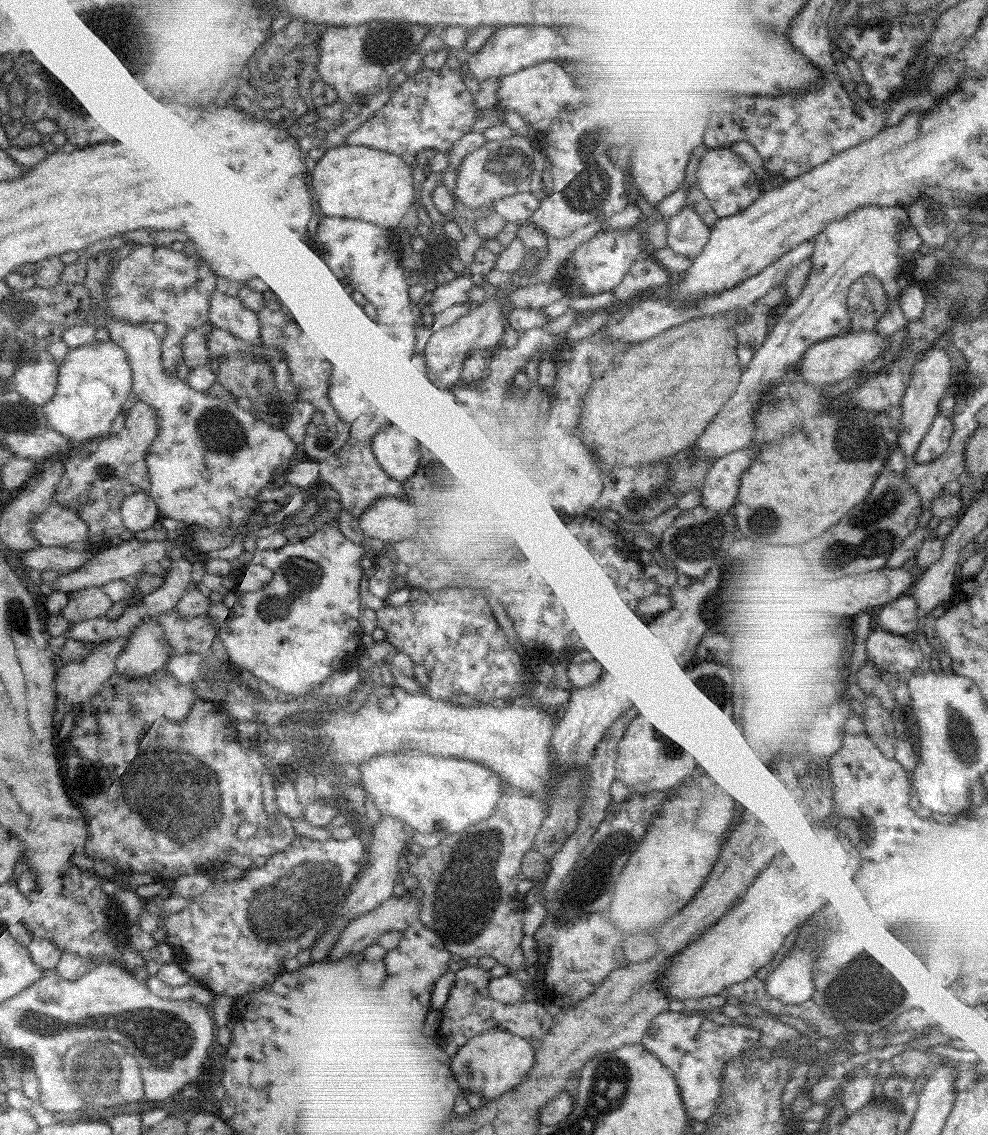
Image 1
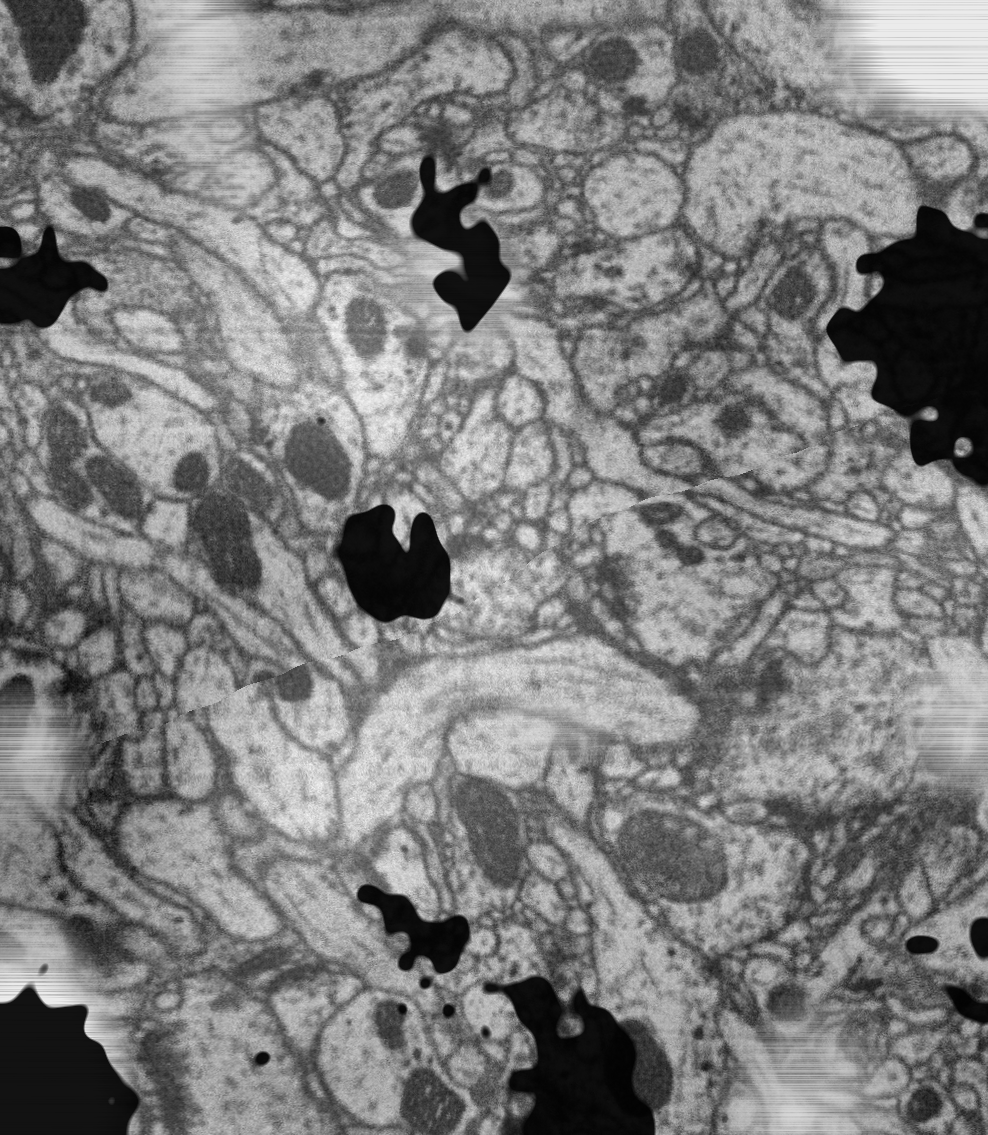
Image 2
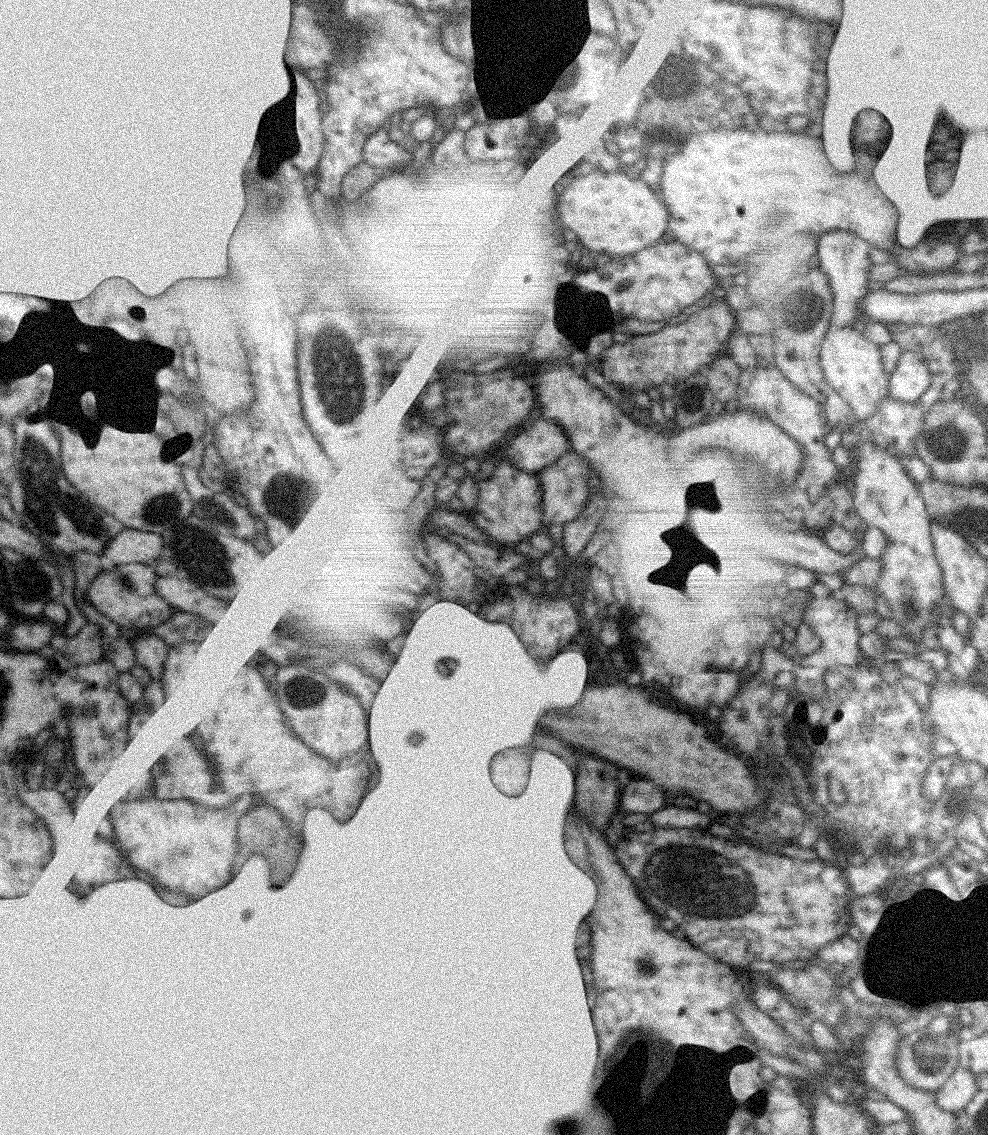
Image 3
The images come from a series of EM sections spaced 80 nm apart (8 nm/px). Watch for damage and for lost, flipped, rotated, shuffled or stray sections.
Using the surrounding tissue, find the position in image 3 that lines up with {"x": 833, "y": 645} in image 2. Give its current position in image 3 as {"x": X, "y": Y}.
{"x": 837, "y": 692}

